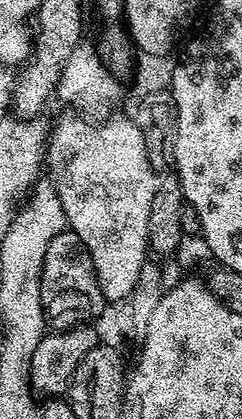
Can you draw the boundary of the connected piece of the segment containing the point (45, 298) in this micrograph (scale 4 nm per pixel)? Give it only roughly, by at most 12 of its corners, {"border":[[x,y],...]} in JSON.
{"border":[[83,240],[47,244],[41,303],[54,331],[92,323],[107,304]]}

